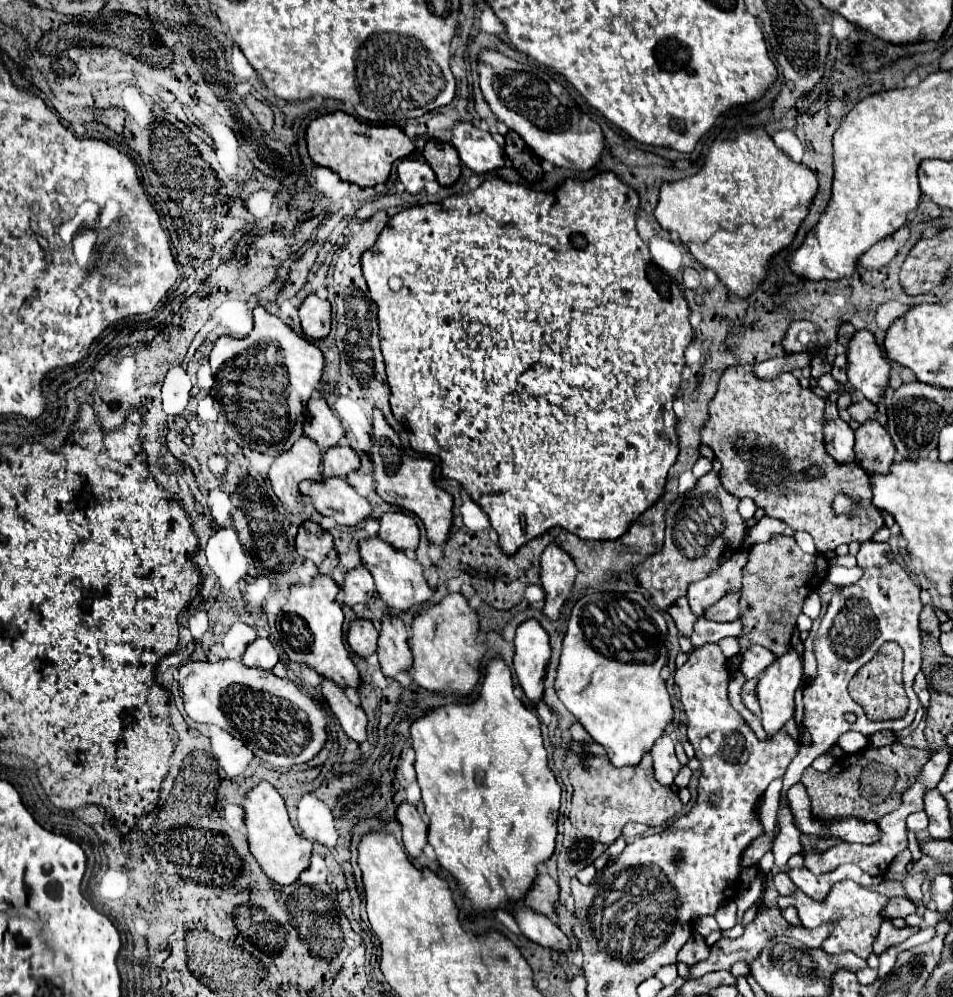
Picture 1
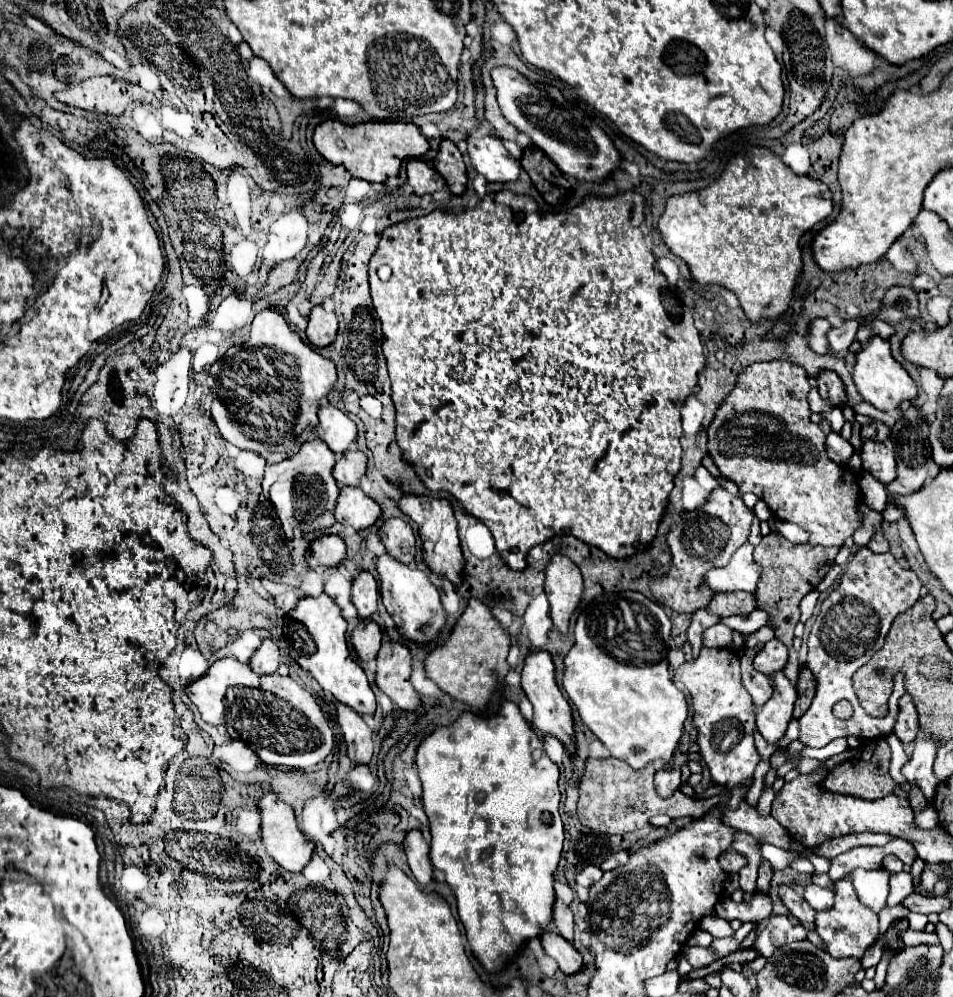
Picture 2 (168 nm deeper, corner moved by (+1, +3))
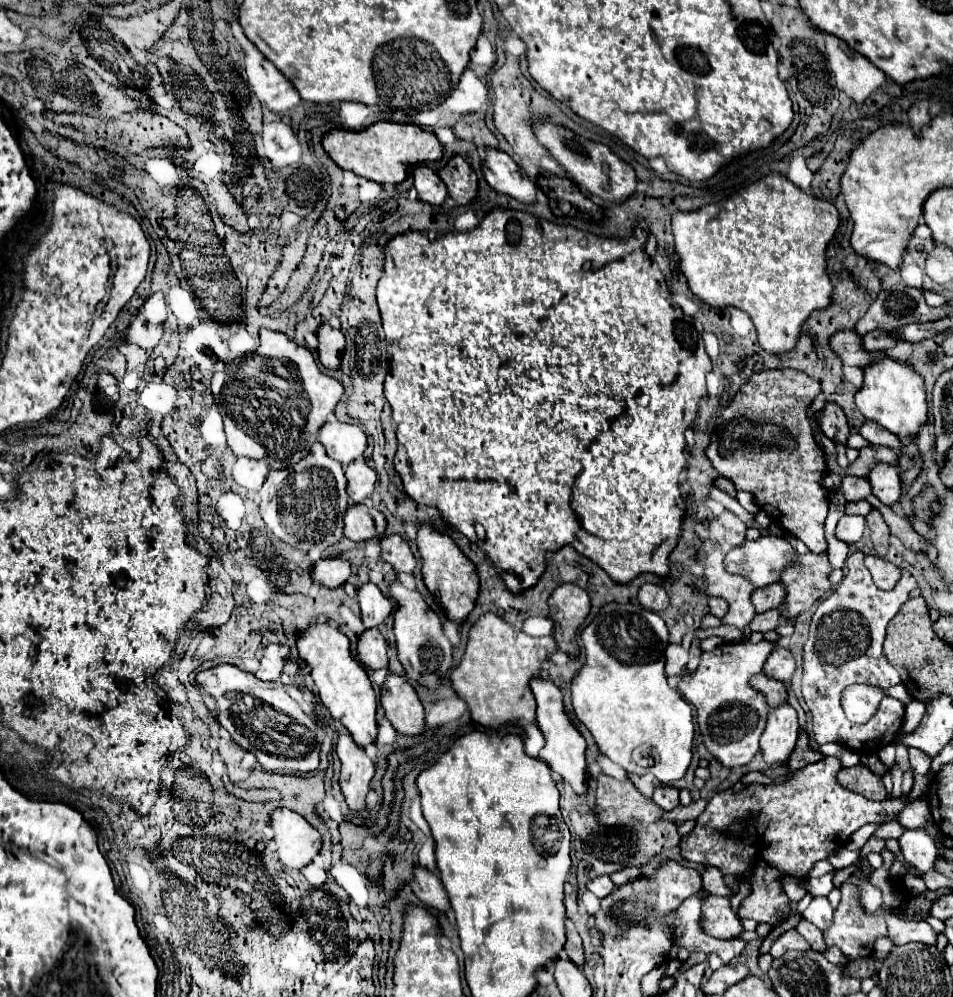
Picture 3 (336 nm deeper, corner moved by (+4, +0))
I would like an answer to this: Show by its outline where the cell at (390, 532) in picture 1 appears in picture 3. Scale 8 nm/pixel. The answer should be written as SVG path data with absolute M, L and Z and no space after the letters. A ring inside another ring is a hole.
M386 536L380 540L380 548L382 548L382 560L386 560L388 564L392 564L392 568L396 572L412 572L416 566L416 558L410 550L410 544L398 536Z

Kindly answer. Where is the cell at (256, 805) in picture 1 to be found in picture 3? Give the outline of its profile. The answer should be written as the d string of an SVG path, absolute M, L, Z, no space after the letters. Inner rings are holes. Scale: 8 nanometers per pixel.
M276 808L270 814L270 826L274 830L274 842L278 856L286 868L306 866L320 850L322 836L296 812L288 808Z

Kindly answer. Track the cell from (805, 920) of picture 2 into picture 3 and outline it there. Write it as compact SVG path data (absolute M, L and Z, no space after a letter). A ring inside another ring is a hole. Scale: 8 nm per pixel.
M802 918L802 920L798 922L798 926L796 926L796 932L810 942L812 950L818 950L818 952L826 950L826 944L824 944L824 940L822 940L822 932L820 932L812 922L808 922L808 920Z

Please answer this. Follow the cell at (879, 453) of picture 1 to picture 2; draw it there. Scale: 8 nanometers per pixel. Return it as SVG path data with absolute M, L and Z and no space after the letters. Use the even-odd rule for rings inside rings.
M863 441L861 459L863 459L863 469L869 471L883 485L889 485L895 479L897 475L895 455L887 445L879 441Z

